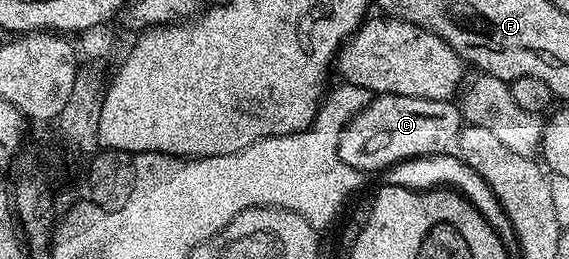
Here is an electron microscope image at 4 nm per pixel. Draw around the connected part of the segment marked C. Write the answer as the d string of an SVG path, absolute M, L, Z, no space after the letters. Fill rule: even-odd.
M377 94L349 121L341 132L339 158L356 172L380 173L403 160L418 156L444 156L452 153L463 127L460 107L448 99L428 100L414 96Z

